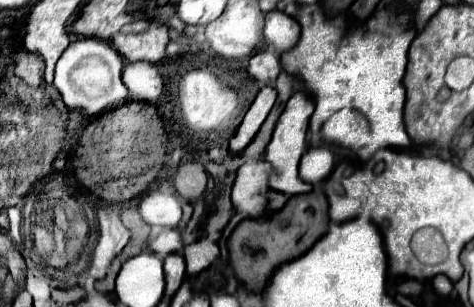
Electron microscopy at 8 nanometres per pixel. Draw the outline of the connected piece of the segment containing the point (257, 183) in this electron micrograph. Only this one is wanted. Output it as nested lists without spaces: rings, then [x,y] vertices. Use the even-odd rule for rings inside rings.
[[[261,157],[249,159],[237,169],[237,179],[231,189],[233,207],[243,217],[259,217],[267,209],[267,175],[271,165]]]

